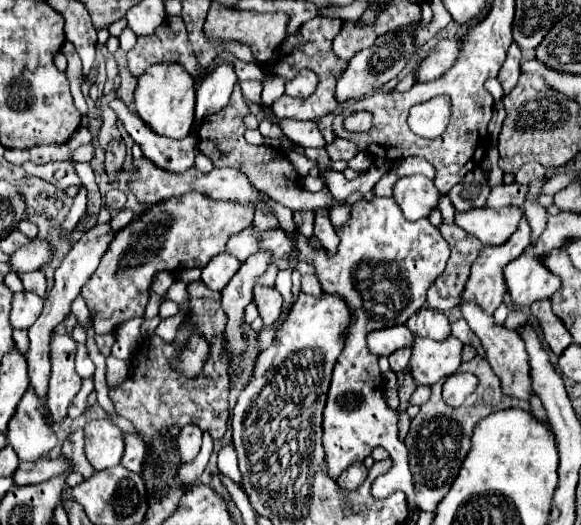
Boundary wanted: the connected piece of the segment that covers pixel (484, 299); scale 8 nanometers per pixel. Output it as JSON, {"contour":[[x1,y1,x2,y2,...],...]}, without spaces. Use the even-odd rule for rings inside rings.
{"contour":[[522,217,520,225,518,225,518,231,504,245,500,245,500,247,484,247,480,251,480,257,476,257,476,261,472,263,472,273,468,277,468,285,464,287,462,297,476,301,486,313,494,313,494,309,502,303,502,299,504,299,504,295,508,291,506,285,504,285,504,267,512,259,516,259,530,245,530,233,532,233,532,229,530,229,526,217]]}

